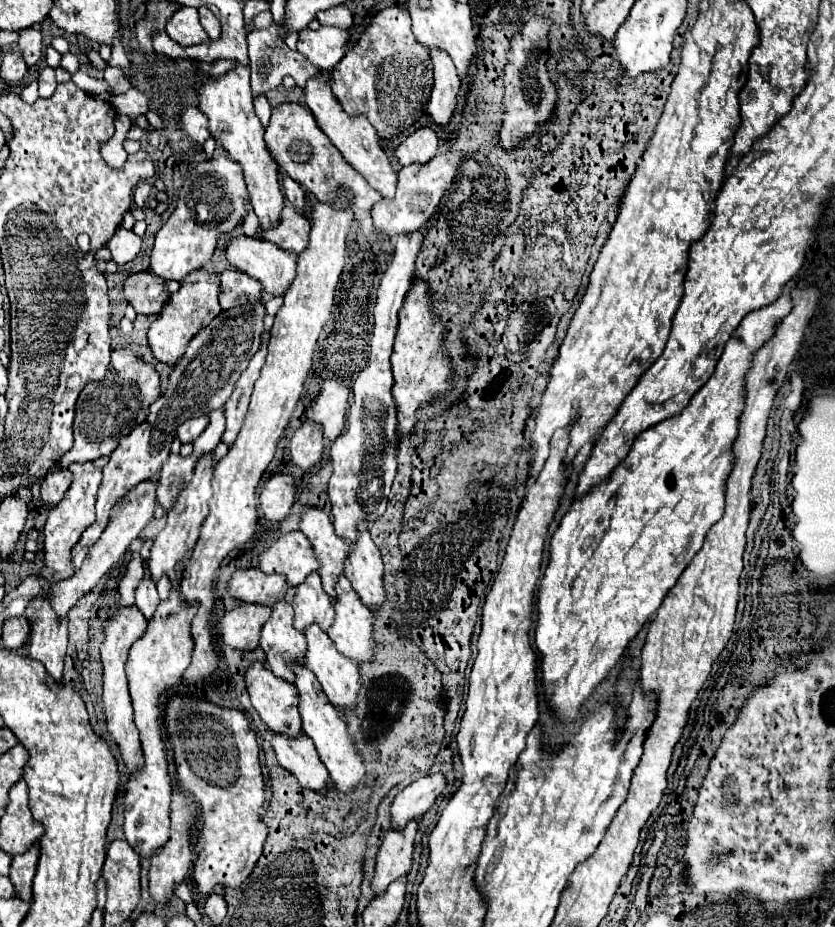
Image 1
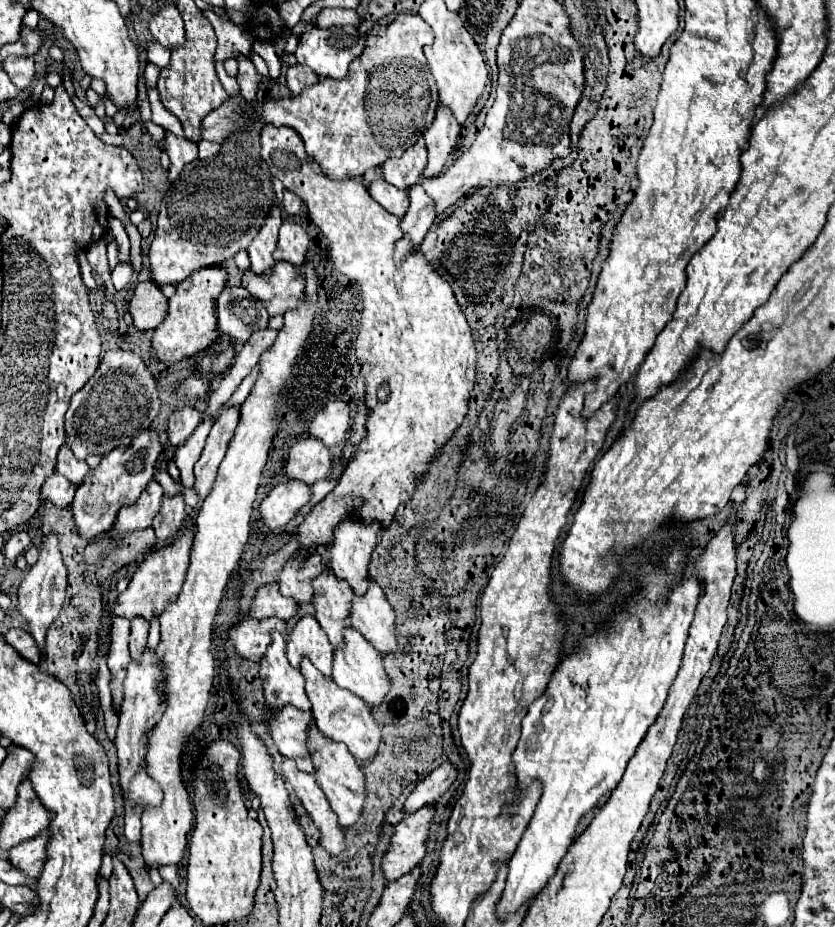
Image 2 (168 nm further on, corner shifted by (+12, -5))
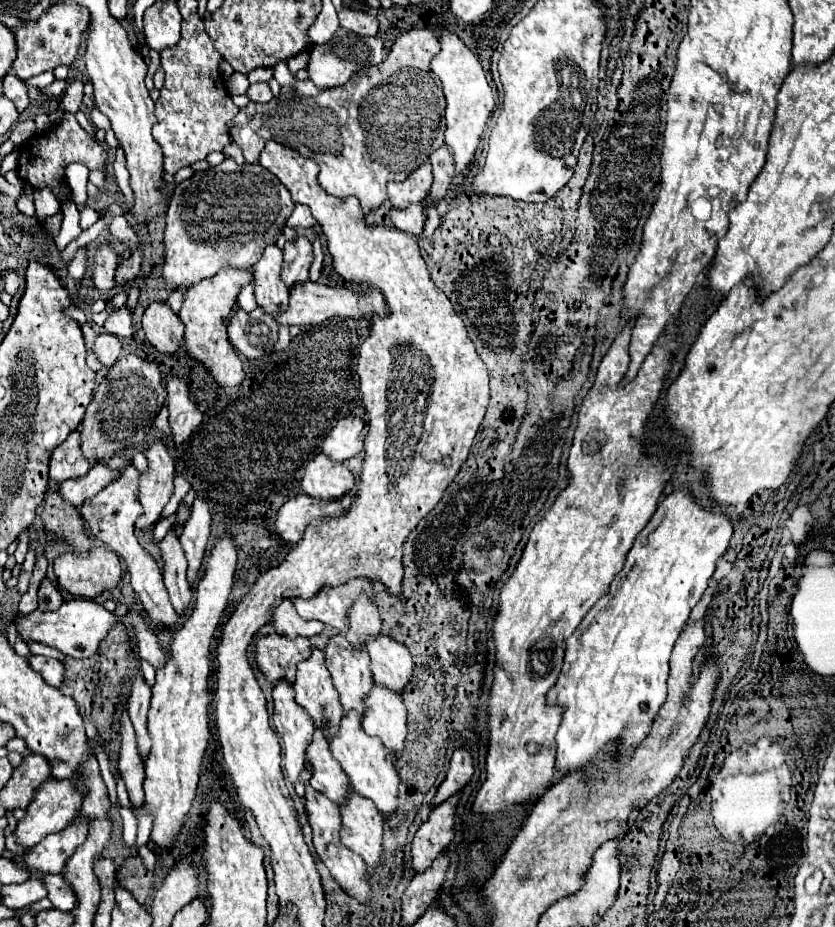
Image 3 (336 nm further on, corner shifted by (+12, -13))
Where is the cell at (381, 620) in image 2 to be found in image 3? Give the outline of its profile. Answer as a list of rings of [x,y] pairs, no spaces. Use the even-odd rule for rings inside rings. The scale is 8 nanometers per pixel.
[[[380,634],[380,638],[368,640],[368,654],[374,684],[402,694],[412,678],[412,656],[408,648]]]

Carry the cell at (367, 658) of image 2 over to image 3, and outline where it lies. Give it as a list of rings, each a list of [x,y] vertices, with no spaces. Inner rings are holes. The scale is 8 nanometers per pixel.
[[[374,686],[372,694],[368,694],[368,714],[364,714],[362,728],[368,736],[380,738],[394,754],[404,750],[408,726],[402,698],[390,690]]]

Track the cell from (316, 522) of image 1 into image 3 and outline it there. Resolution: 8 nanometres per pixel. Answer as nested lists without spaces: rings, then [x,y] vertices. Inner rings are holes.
[[[332,636],[324,652],[326,668],[330,670],[332,682],[340,692],[344,714],[354,710],[364,716],[364,698],[372,690],[372,672],[366,648],[352,650],[352,646],[346,642],[346,636]]]

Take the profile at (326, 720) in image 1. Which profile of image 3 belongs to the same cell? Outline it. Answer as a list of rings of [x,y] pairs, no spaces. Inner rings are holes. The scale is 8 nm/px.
[[[350,790],[348,802],[340,806],[342,814],[342,844],[352,852],[360,854],[370,868],[378,868],[384,848],[384,816],[368,802]]]

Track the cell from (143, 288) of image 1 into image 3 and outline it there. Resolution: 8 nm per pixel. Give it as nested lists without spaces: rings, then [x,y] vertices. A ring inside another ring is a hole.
[[[154,302],[146,308],[142,330],[148,342],[162,354],[174,354],[184,338],[182,320],[164,302]]]

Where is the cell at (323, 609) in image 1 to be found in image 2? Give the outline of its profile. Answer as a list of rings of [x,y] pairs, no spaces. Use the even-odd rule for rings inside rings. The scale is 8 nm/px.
[[[310,614],[302,616],[296,622],[296,626],[288,632],[286,652],[288,652],[288,660],[296,668],[300,660],[308,656],[320,672],[324,672],[326,676],[332,674],[332,646],[324,630],[320,630],[316,618]]]

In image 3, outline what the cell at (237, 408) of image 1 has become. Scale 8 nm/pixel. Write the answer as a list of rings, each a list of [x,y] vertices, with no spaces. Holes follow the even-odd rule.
[[[196,498],[196,502],[192,504],[192,514],[188,518],[188,522],[184,524],[182,536],[180,536],[180,544],[182,550],[186,554],[188,560],[188,584],[190,588],[194,588],[194,584],[198,582],[198,574],[200,574],[200,566],[206,554],[206,544],[208,544],[208,536],[210,536],[210,510],[204,498]]]

